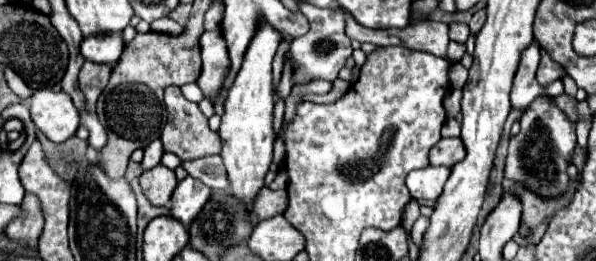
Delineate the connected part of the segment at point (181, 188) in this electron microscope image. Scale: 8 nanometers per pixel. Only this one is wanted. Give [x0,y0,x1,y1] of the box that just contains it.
[170,175,212,227]

